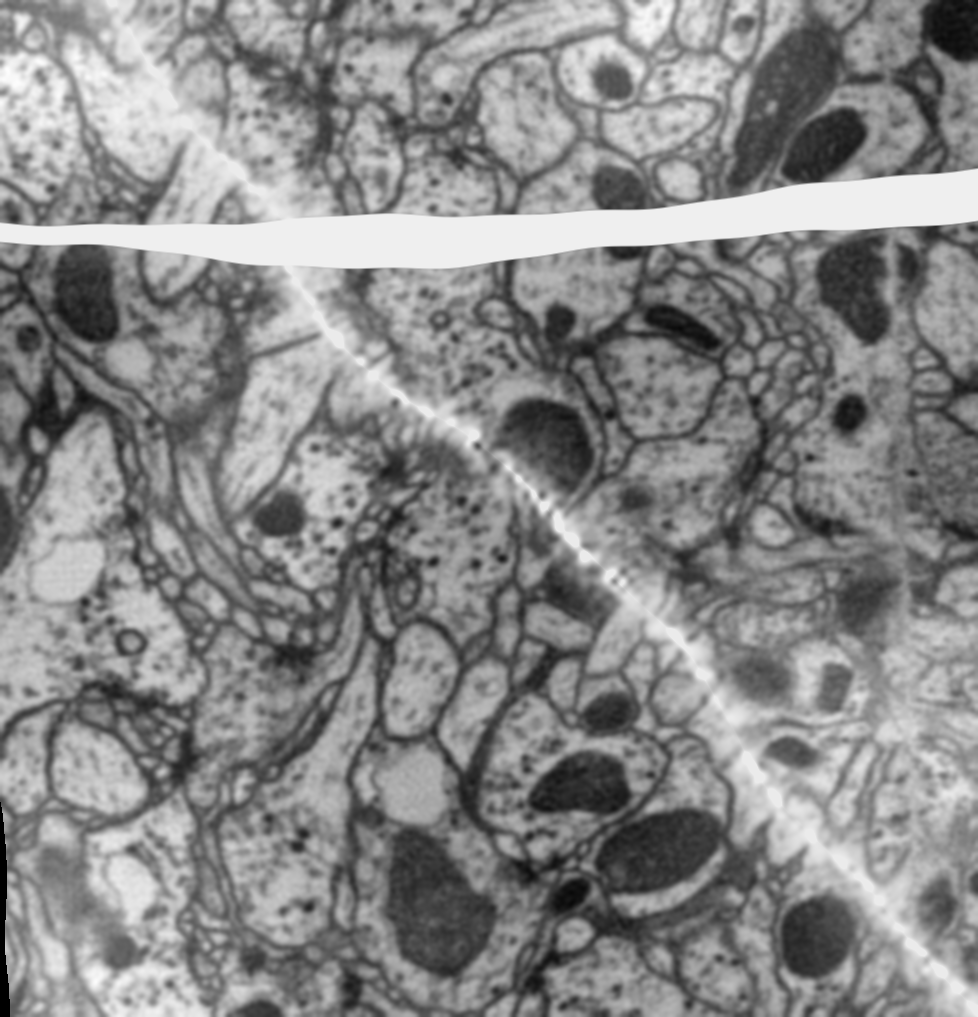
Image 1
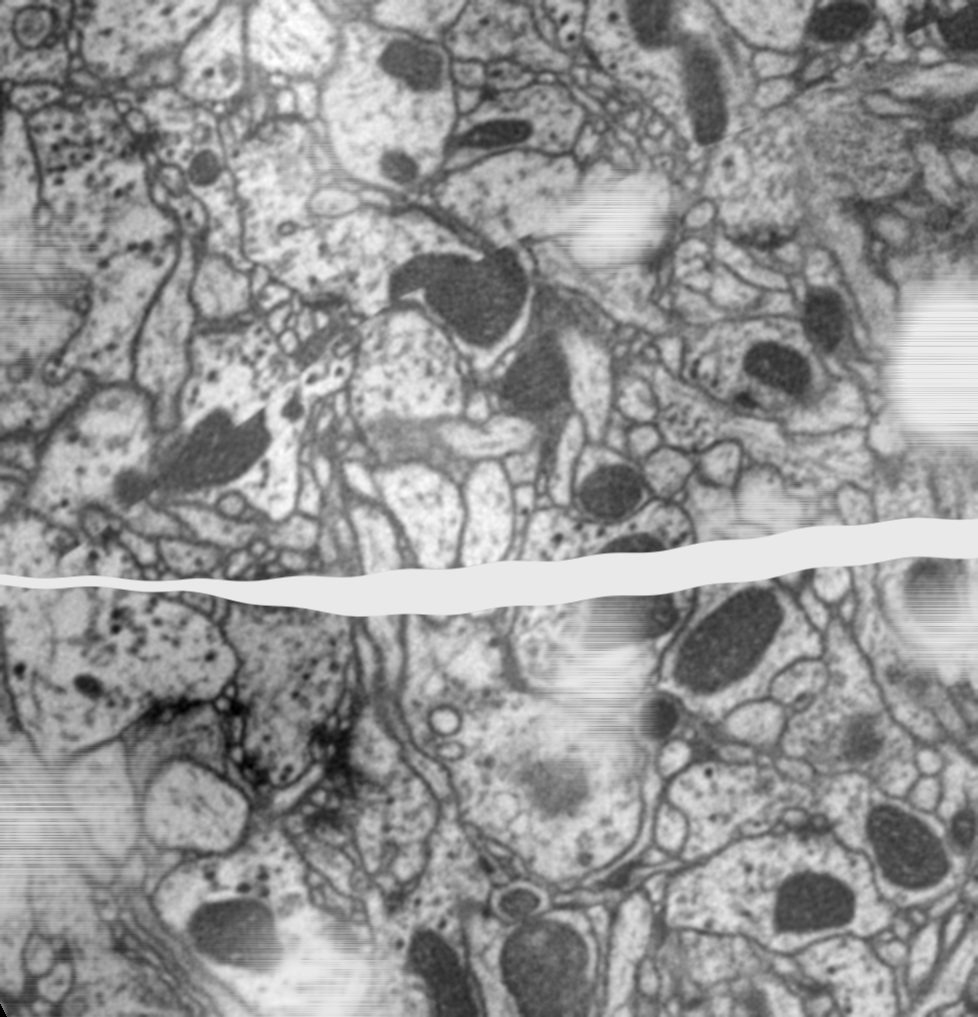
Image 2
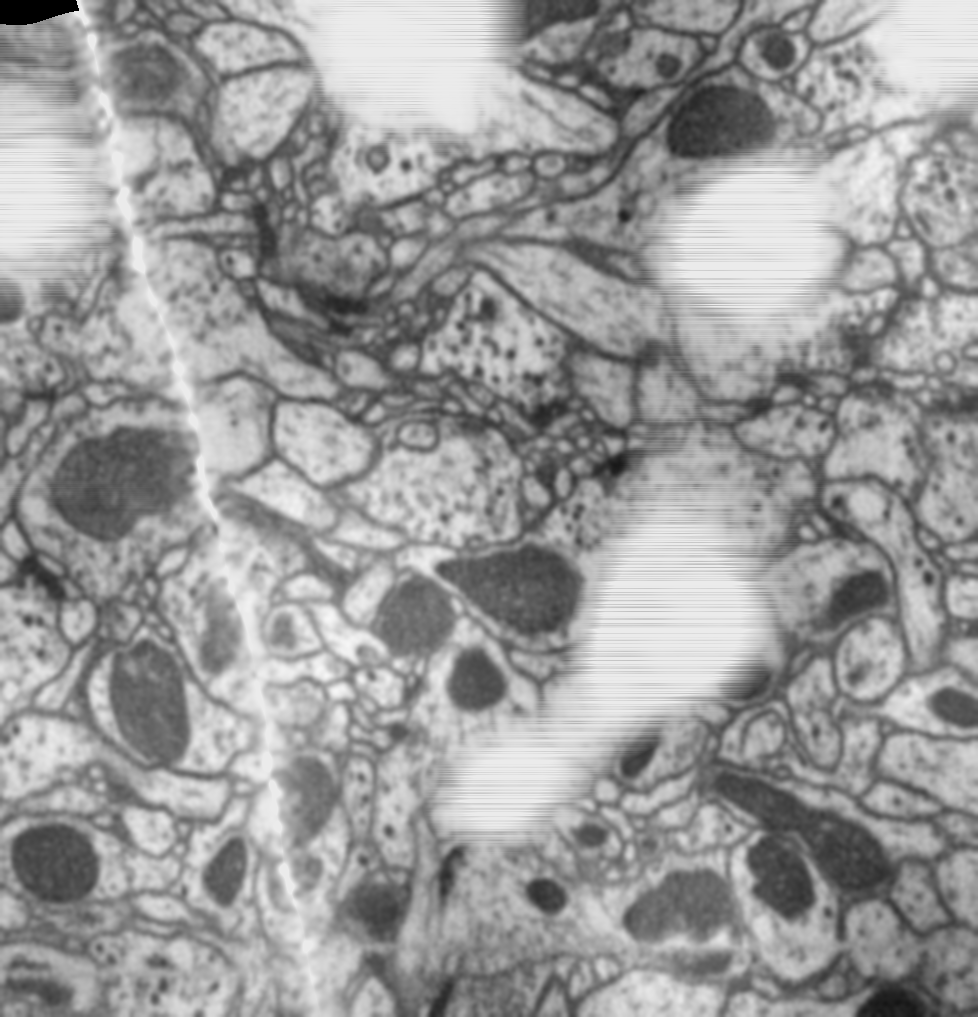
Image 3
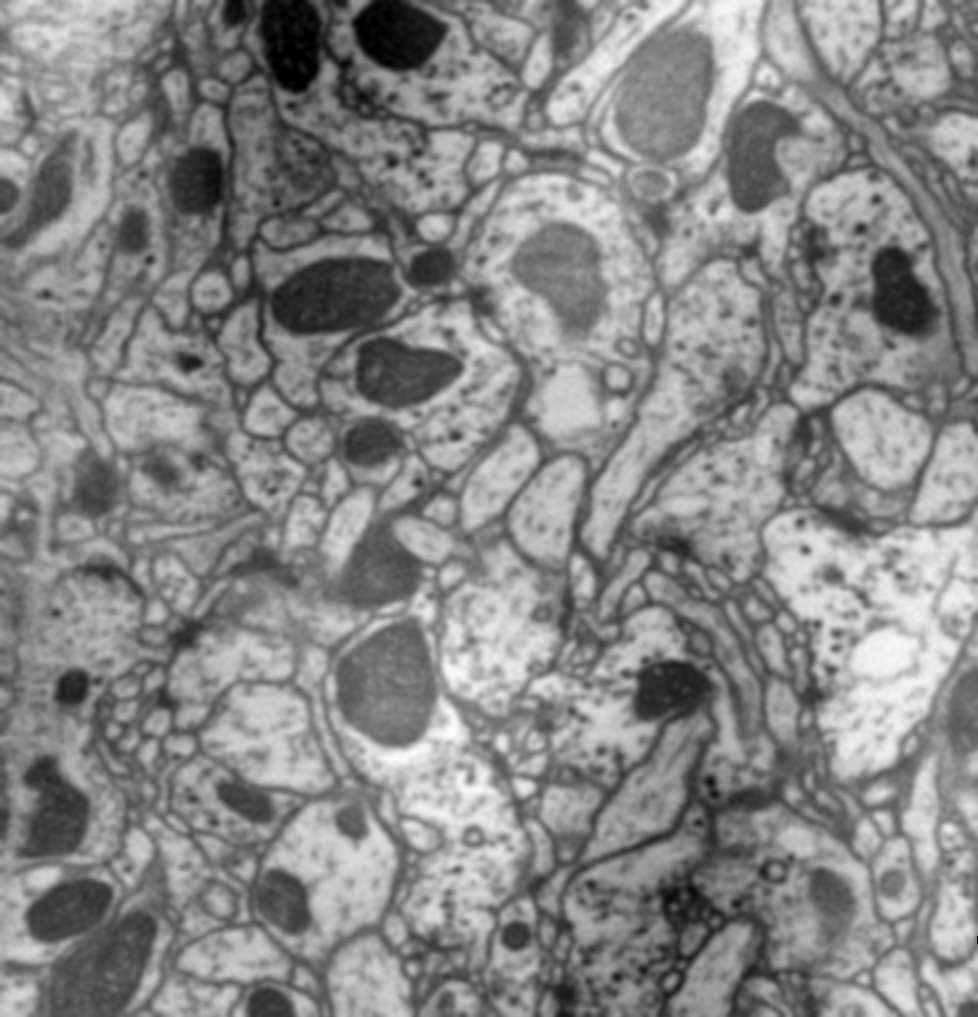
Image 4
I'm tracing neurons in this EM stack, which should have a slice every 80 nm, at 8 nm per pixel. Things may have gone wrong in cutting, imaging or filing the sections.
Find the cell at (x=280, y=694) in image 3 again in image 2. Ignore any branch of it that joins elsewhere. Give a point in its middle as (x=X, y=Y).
(x=665, y=472)

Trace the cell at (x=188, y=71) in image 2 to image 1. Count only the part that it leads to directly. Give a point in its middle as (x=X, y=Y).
(x=445, y=75)

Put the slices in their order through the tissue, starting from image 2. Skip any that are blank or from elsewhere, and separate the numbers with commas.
2, 4, 1, 3

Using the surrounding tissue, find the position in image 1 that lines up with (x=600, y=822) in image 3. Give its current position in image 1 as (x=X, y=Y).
(x=773, y=371)

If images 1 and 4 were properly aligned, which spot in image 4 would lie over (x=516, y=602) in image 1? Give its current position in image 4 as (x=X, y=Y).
(x=444, y=560)

